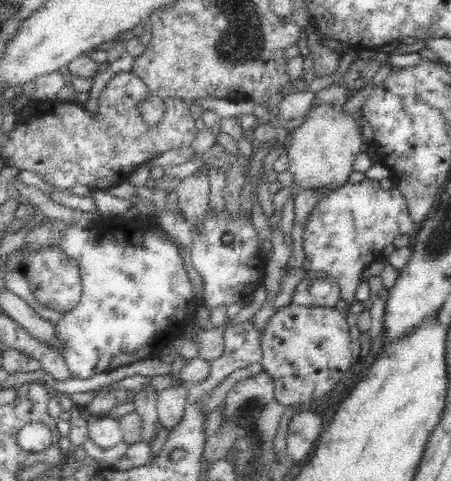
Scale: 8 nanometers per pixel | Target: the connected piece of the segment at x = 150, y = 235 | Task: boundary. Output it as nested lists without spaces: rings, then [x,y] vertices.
[[[123,214],[118,217],[102,215],[94,226],[91,223],[86,228],[68,225],[60,219],[46,219],[42,221],[42,226],[34,227],[26,235],[20,251],[33,253],[40,247],[58,247],[78,264],[82,283],[78,304],[68,312],[58,312],[41,305],[31,291],[25,272],[21,270],[6,272],[4,285],[54,327],[56,350],[64,357],[73,378],[88,378],[99,372],[109,372],[119,366],[158,356],[170,342],[182,337],[182,332],[193,321],[191,318],[201,305],[194,299],[192,284],[178,247],[168,239],[168,233],[160,225],[155,228],[151,222],[140,221],[140,215],[135,218],[127,218]]]

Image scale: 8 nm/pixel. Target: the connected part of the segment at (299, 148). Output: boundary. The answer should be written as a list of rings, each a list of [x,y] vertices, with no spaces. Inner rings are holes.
[[[319,105],[310,107],[303,118],[301,126],[289,135],[289,141],[284,146],[289,158],[287,170],[292,173],[293,181],[302,189],[335,188],[347,183],[350,173],[353,171],[353,162],[356,156],[366,149],[366,140],[362,136],[360,117],[347,114],[342,105]]]

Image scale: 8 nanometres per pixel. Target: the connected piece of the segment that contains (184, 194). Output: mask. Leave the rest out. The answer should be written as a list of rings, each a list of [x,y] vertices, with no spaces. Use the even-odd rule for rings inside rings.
[[[190,175],[182,179],[177,186],[177,208],[186,217],[186,220],[192,224],[191,228],[196,228],[204,220],[204,212],[208,208],[210,194],[209,176]]]

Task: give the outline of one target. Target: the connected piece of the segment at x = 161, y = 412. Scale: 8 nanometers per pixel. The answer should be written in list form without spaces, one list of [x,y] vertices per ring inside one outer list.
[[[182,383],[162,389],[157,393],[157,413],[159,426],[172,430],[180,424],[184,416],[188,400],[188,389],[182,387]]]

